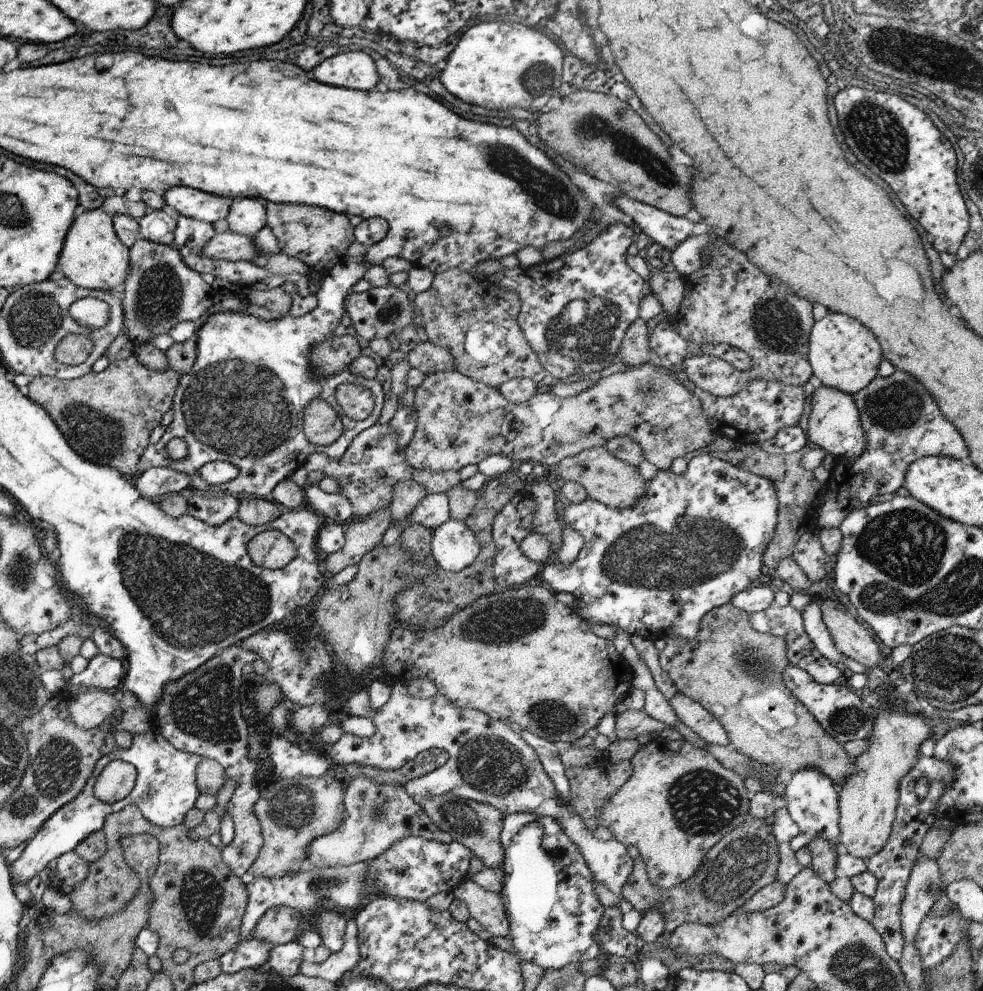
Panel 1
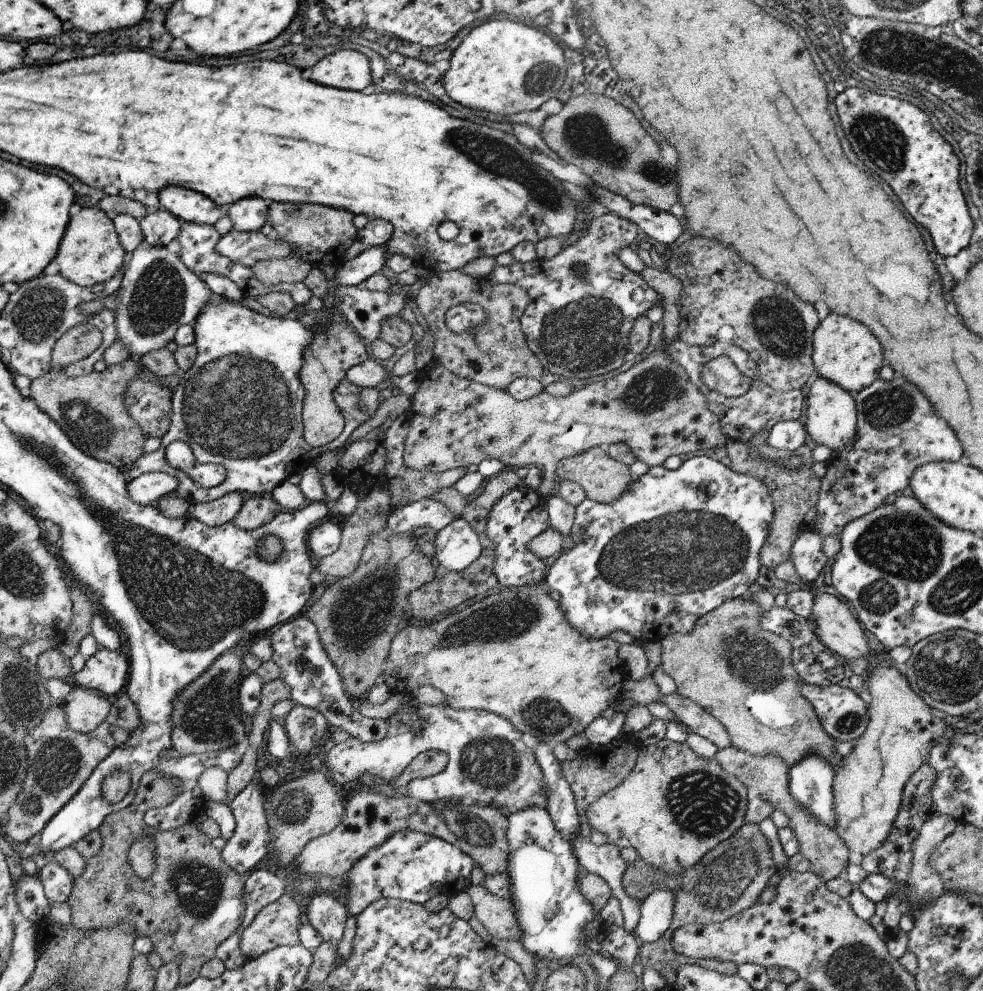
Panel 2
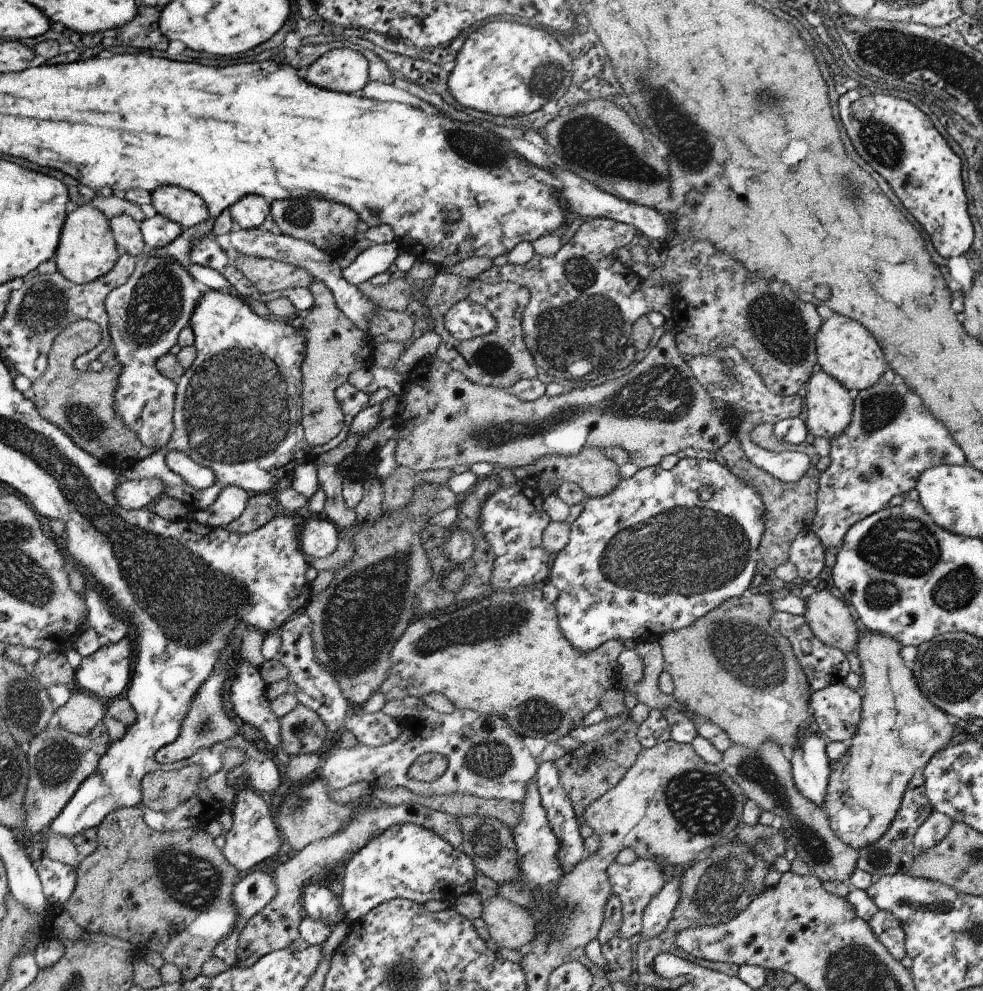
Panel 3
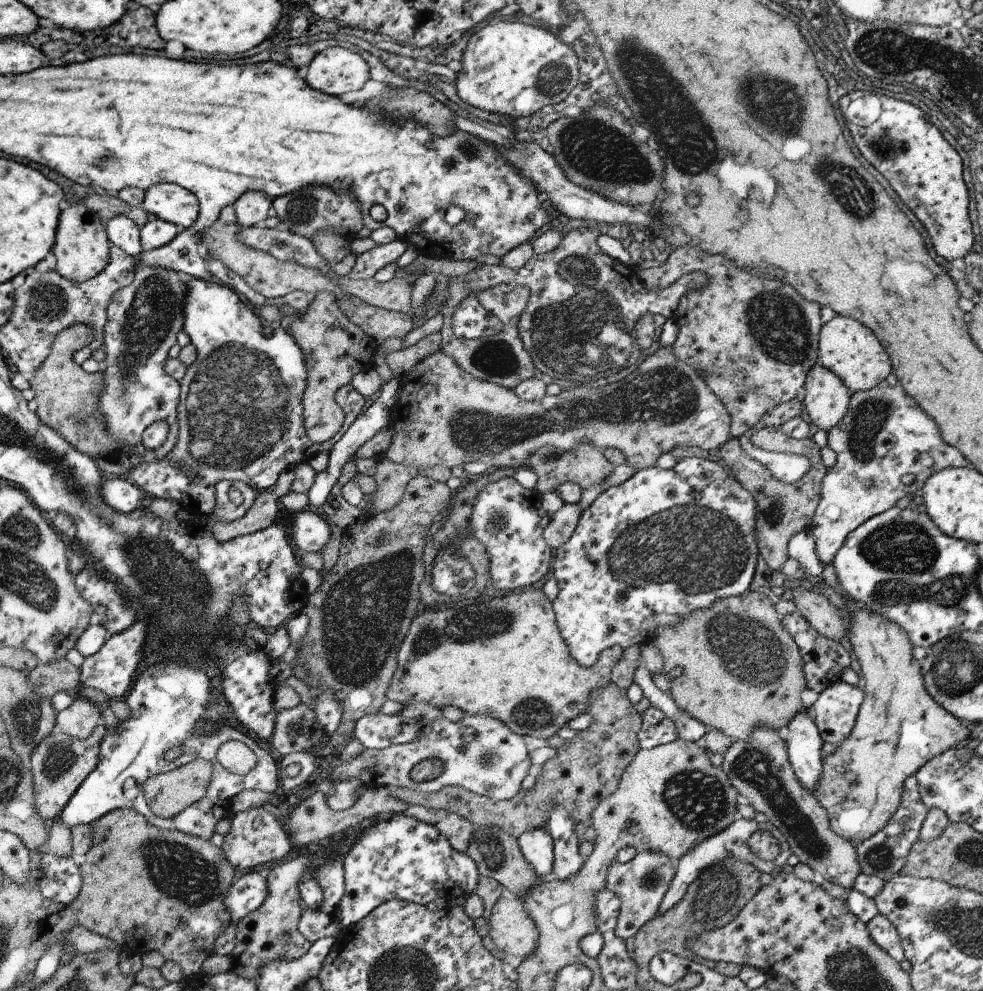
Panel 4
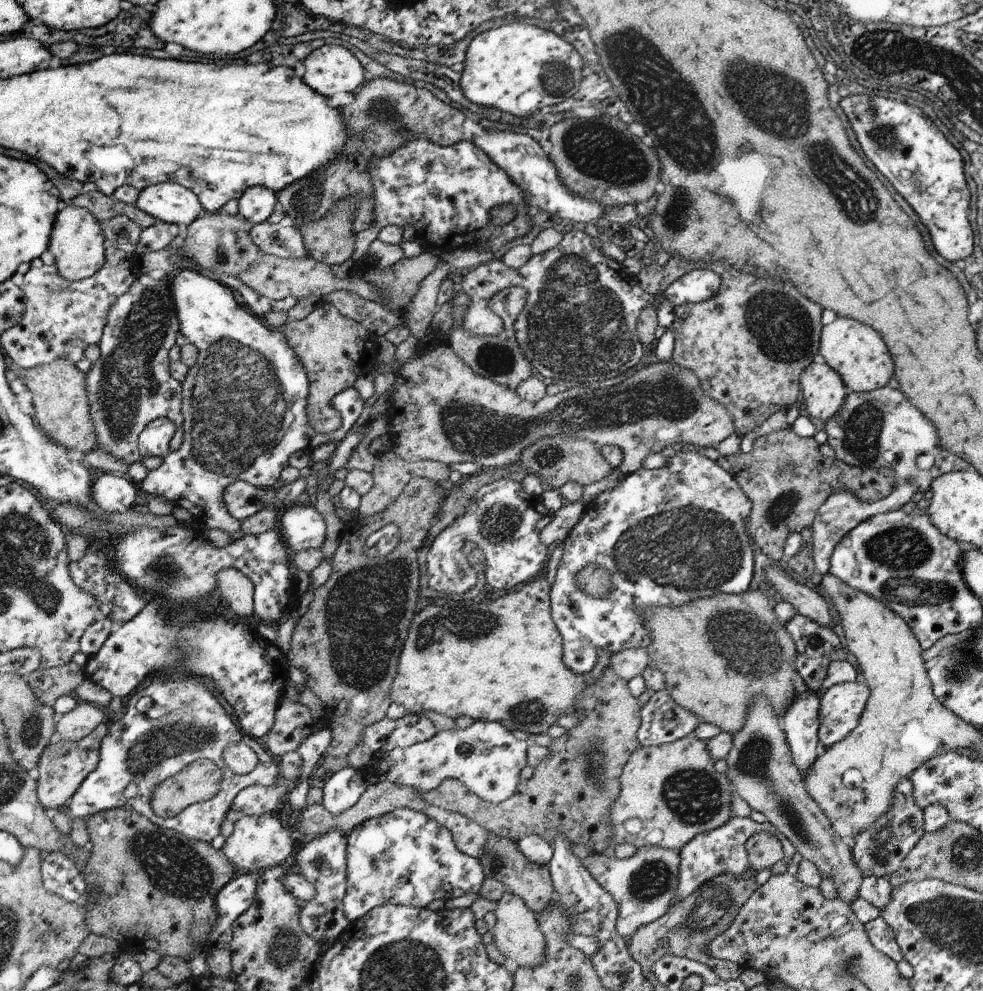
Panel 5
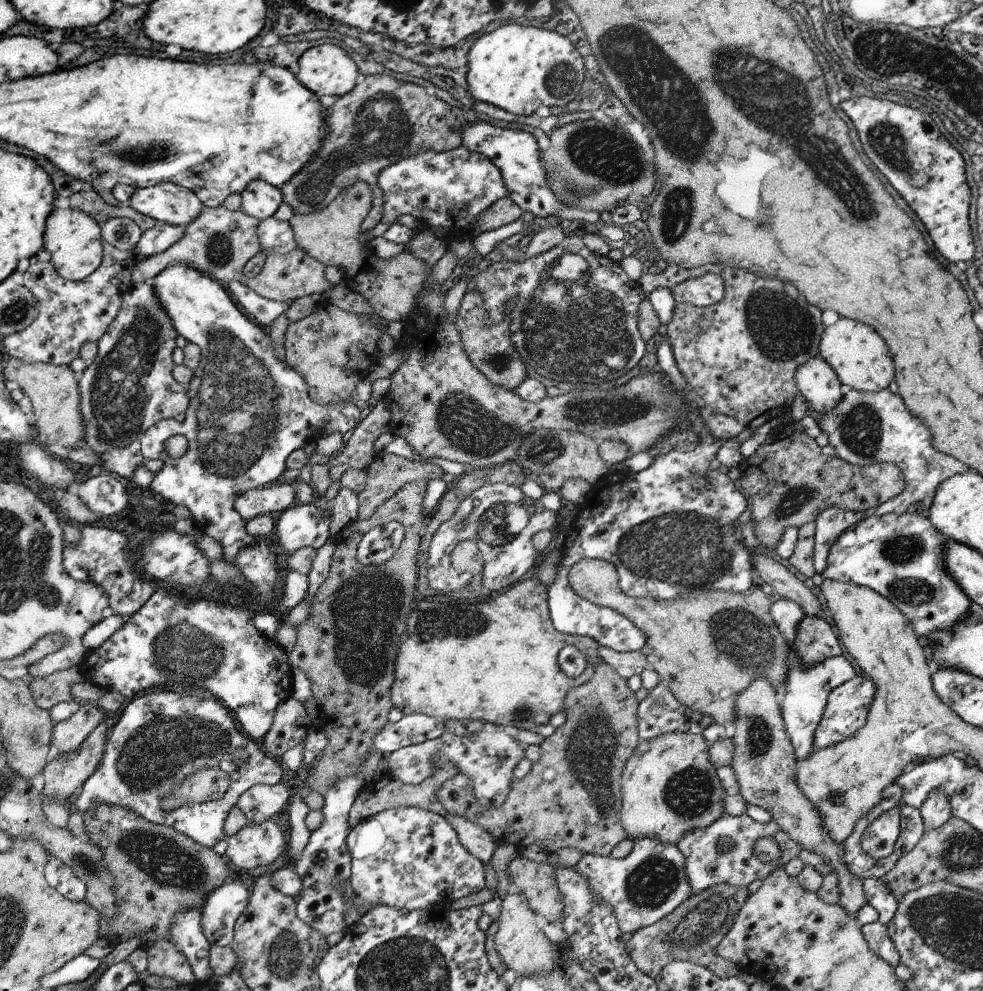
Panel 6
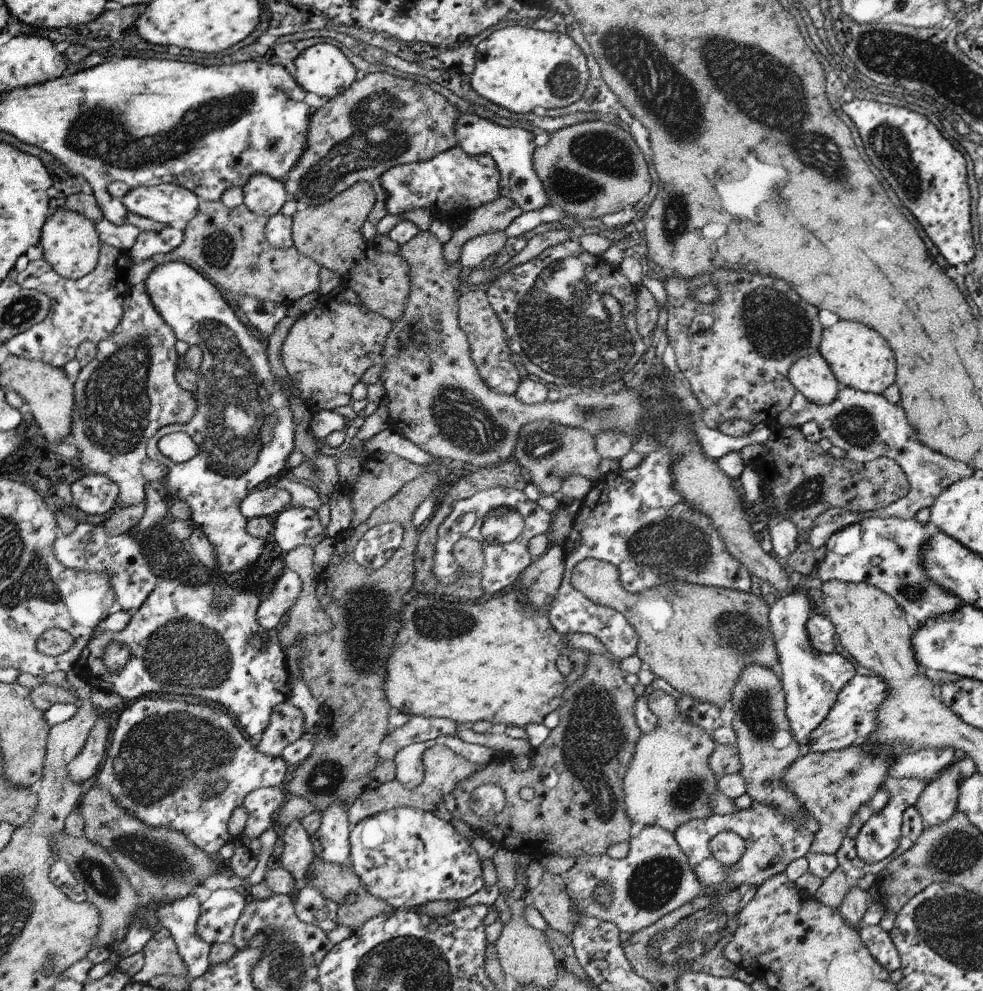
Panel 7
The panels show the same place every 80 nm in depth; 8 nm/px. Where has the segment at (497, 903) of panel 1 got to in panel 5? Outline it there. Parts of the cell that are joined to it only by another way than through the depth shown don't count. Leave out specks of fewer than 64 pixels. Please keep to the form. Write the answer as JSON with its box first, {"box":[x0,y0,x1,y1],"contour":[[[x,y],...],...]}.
{"box":[491,893,547,968],"contour":[[[512,893],[504,894],[494,911],[496,925],[491,931],[493,932],[494,944],[504,958],[512,958],[519,968],[540,966],[544,964],[547,957],[545,934],[538,926],[534,913],[519,896]]]}

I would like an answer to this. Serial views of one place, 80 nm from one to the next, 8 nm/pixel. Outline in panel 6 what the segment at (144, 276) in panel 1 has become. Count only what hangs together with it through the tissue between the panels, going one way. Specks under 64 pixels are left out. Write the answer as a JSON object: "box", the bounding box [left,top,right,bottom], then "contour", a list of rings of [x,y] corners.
{"box":[78,281,191,494],"contour":[[[148,281],[140,284],[134,284],[134,286],[131,288],[131,291],[127,292],[127,294],[123,296],[123,301],[119,313],[116,315],[114,323],[108,327],[108,330],[106,334],[104,334],[103,338],[97,342],[99,349],[94,361],[84,369],[82,376],[78,380],[79,393],[81,396],[80,410],[83,416],[83,423],[86,426],[86,428],[84,428],[84,434],[86,436],[86,438],[84,438],[84,444],[88,445],[99,456],[98,465],[100,465],[103,469],[108,470],[108,472],[111,472],[111,474],[118,476],[118,478],[122,478],[128,482],[130,494],[132,494],[133,489],[138,487],[133,481],[136,468],[139,466],[144,466],[146,470],[150,470],[150,472],[153,472],[155,475],[157,472],[160,472],[160,469],[163,467],[163,463],[160,460],[151,461],[142,455],[142,452],[140,451],[140,440],[142,440],[145,432],[151,426],[154,426],[156,422],[160,422],[160,420],[174,418],[174,420],[182,422],[184,419],[186,419],[187,408],[190,406],[191,399],[188,396],[187,389],[181,385],[179,381],[172,378],[172,368],[174,368],[172,354],[174,354],[174,346],[176,346],[176,342],[174,342],[174,340],[176,340],[177,335],[178,330],[176,330],[175,325],[173,324],[173,320],[170,318],[168,312],[166,312],[166,309],[163,308],[162,302],[160,302],[158,294],[156,294],[152,283]]]}

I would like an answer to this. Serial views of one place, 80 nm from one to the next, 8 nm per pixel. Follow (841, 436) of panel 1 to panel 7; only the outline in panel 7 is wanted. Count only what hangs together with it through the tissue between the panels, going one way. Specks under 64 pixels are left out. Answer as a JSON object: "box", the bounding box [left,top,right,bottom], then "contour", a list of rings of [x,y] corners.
{"box":[787,351,842,405],"contour":[[[819,351],[799,358],[787,375],[793,387],[816,405],[832,403],[842,387]]]}

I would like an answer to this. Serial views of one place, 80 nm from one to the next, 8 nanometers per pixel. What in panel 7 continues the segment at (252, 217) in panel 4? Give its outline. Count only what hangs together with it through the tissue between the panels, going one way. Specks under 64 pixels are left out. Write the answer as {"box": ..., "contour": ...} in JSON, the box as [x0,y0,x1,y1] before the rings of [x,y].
{"box":[243,173,290,218],"contour":[[[268,173],[252,175],[243,186],[243,194],[243,203],[252,212],[269,218],[279,214],[290,198],[284,182],[276,180]]]}

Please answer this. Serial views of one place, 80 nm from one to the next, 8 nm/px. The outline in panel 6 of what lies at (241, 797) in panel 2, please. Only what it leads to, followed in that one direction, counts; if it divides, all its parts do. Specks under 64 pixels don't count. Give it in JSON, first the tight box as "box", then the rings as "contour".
{"box":[226,820,286,870],"contour":[[[272,820],[261,825],[246,824],[237,834],[227,837],[226,842],[230,863],[250,870],[274,862],[286,850],[282,830]]]}

